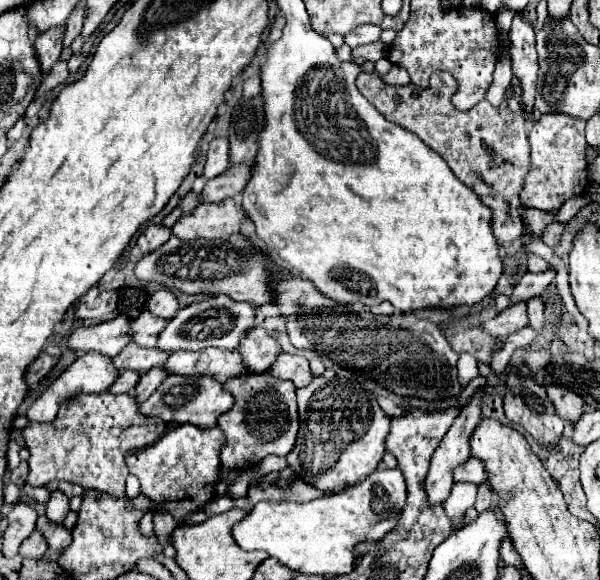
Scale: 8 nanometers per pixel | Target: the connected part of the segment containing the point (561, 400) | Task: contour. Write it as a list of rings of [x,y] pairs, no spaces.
[[[548,386],[546,394],[562,420],[566,420],[570,424],[578,422],[578,418],[582,416],[582,406],[584,406],[584,400],[580,400],[580,396],[576,396],[574,392],[568,392],[566,388],[560,388],[560,386]]]

